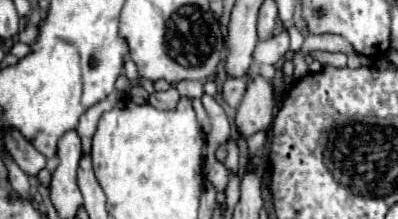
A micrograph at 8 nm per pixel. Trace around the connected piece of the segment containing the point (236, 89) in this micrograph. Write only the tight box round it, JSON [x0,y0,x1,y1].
[222,77,246,107]

